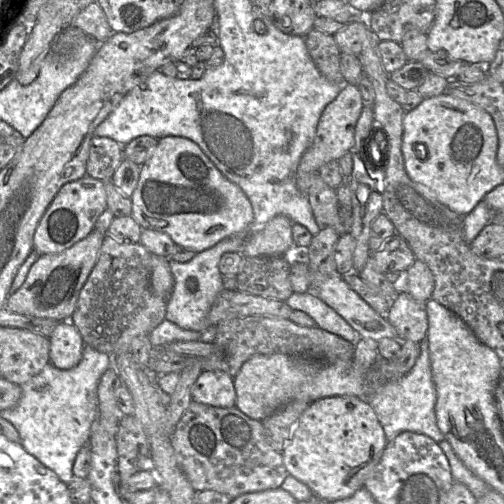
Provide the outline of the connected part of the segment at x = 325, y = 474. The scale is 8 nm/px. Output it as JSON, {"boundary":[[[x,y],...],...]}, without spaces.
{"boundary":[[[332,396],[311,403],[299,417],[283,452],[288,473],[328,502],[352,496],[379,462],[388,443],[377,415],[365,398]]]}

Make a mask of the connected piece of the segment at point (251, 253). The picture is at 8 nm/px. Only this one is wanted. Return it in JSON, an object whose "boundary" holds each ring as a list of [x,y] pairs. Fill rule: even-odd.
{"boundary":[[[285,215],[273,217],[259,232],[251,235],[242,248],[244,257],[298,255],[292,238],[293,222]]]}

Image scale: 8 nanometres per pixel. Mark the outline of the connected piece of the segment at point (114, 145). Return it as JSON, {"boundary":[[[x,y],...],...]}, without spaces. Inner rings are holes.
{"boundary":[[[93,136],[89,147],[87,175],[102,181],[111,181],[123,160],[123,146],[108,137]]]}

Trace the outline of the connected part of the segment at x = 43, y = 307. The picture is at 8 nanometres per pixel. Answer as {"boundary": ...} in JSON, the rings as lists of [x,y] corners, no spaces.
{"boundary":[[[94,229],[87,237],[63,252],[40,256],[30,268],[23,285],[9,295],[6,307],[22,315],[69,321],[75,311],[79,293],[96,264],[107,234]]]}

